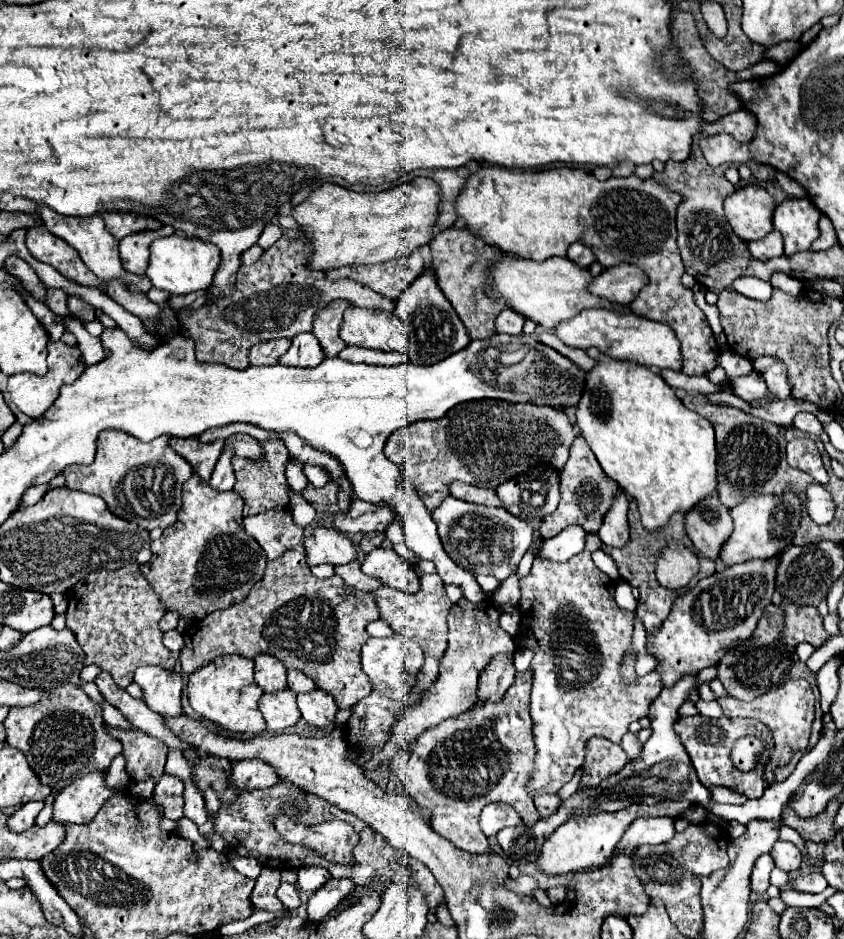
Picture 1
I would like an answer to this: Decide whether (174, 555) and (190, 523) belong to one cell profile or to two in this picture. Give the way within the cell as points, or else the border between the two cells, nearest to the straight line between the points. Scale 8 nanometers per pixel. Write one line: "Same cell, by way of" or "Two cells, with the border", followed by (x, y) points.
Same cell, by way of (192, 541)

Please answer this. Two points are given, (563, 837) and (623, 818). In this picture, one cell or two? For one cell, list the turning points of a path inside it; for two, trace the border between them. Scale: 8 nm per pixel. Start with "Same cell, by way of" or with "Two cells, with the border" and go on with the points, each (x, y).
Same cell, by way of (576, 831)

